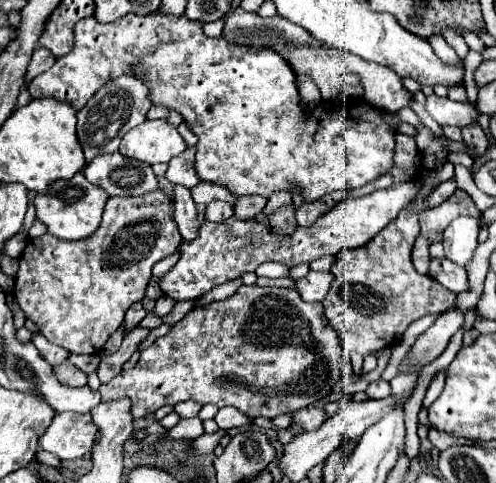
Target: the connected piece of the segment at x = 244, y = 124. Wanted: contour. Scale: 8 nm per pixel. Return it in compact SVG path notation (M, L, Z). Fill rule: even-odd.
M131 13L107 25L99 23L95 17L81 19L75 25L73 51L65 57L59 57L49 71L35 77L29 85L29 93L33 99L53 97L57 101L67 101L75 109L83 109L85 103L93 97L95 89L137 65L151 89L153 105L165 105L179 111L199 137L195 159L197 177L201 181L227 187L235 197L261 195L269 199L275 191L299 189L303 201L311 203L339 189L361 187L391 169L395 133L401 123L401 117L397 113L377 109L365 99L353 99L349 103L331 99L329 103L321 101L305 109L301 107L295 73L289 63L279 57L279 53L271 49L255 51L231 45L223 37L207 37L201 25L203 23L191 21L187 17L177 19L161 13L151 13L145 17Z

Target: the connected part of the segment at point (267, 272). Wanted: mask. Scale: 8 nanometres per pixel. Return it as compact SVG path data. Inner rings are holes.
M271 261L271 263L263 263L263 265L259 265L255 273L257 273L259 277L267 277L267 279L279 279L279 277L289 277L289 271L291 271L291 269L289 269L287 265Z

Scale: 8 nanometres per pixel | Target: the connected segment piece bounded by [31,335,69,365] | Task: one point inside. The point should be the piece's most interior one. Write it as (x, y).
(51, 353)

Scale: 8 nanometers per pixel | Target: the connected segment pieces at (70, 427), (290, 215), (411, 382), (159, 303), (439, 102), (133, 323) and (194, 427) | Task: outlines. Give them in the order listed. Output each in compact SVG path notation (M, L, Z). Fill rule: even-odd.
M57 413L39 445L59 459L77 459L91 451L95 433L91 413Z
M281 207L277 213L273 213L269 217L269 225L275 229L275 233L281 235L291 235L297 229L297 221L295 221L295 209L289 207Z
M407 371L407 373L399 373L395 379L389 381L393 393L407 393L411 389L415 389L417 379L419 379L421 371Z
M163 295L156 301L154 313L159 317L164 317L172 310L175 303L176 302L173 301L171 298L165 297L165 295Z
M427 97L427 111L439 125L455 125L459 129L471 125L471 121L477 123L479 113L469 103L455 103L449 97Z
M141 303L131 305L131 309L127 311L125 321L123 321L123 331L125 331L125 333L129 333L131 329L135 329L135 327L141 323L141 319L143 319L145 315L147 315L147 311L143 309L143 305L141 305Z
M193 417L193 419L181 419L167 436L160 439L158 445L168 439L197 439L199 435L203 435L205 429L203 429L203 421L199 417Z

